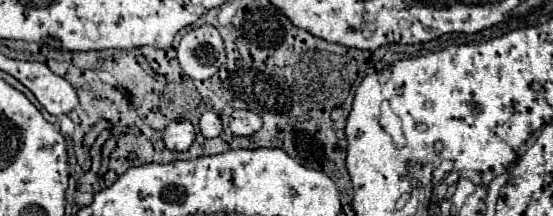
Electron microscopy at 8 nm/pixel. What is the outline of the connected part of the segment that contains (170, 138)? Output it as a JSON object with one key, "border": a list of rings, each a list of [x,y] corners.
{"border":[[[170,121],[162,131],[162,139],[166,149],[170,151],[186,151],[194,141],[194,125],[190,121]]]}

